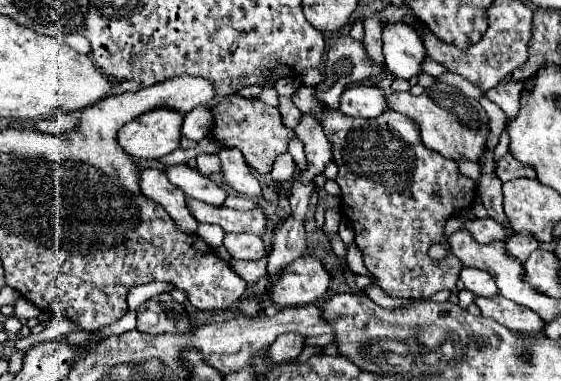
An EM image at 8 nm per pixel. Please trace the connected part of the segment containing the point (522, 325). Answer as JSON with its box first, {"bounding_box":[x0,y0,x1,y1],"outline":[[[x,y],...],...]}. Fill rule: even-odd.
{"bounding_box":[475,294,543,334],"outline":[[[501,294],[493,298],[475,298],[475,304],[481,308],[483,316],[493,318],[507,328],[519,330],[523,334],[543,332],[541,318],[537,318],[537,314],[533,314],[527,306],[517,306],[515,302],[501,298]]]}

